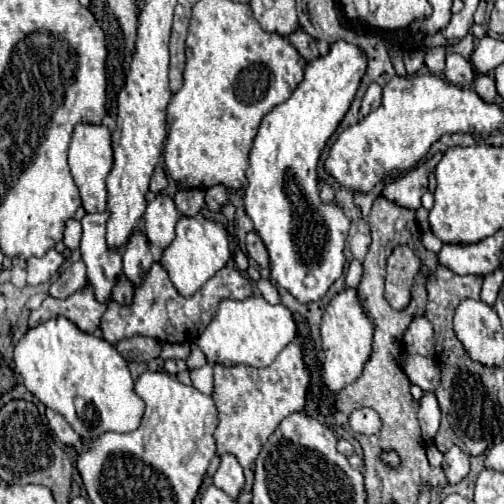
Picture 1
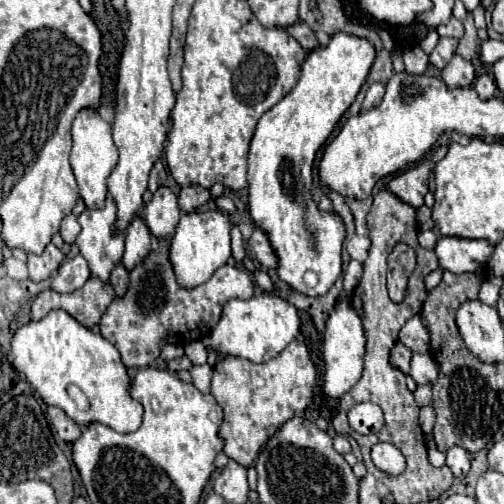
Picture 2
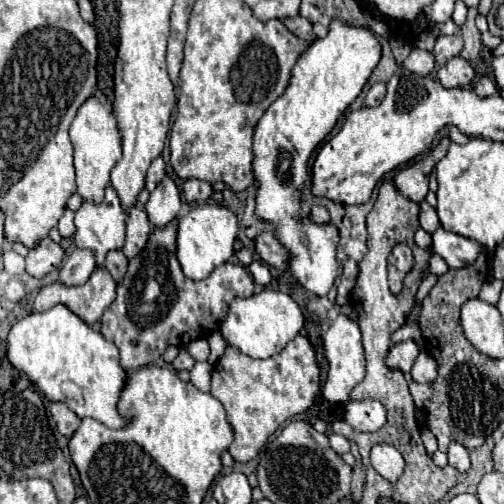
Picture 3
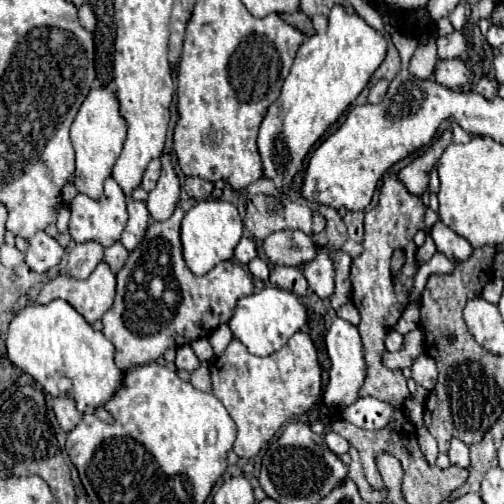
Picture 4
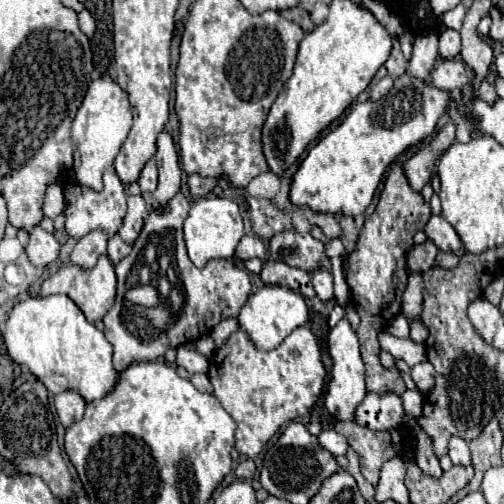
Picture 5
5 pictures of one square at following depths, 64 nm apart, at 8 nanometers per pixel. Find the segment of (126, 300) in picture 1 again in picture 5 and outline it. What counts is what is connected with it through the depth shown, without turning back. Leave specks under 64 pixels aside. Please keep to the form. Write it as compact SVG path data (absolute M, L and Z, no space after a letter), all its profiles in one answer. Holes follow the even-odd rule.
M116 234L116 236L108 242L108 250L106 250L106 254L108 254L108 258L112 260L112 264L118 264L122 258L128 256L130 250L132 250L132 248L130 248L128 244L124 244L124 240Z

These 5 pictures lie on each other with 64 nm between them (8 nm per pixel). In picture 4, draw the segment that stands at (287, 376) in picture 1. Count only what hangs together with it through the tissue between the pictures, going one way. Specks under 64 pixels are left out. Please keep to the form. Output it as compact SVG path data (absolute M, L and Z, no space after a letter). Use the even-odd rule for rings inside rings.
M296 332L296 336L292 336L292 340L288 340L288 344L282 350L278 350L266 358L252 356L238 340L232 340L228 344L228 348L224 350L224 354L218 356L216 362L210 366L210 376L212 376L214 396L224 404L224 408L228 410L230 418L234 420L234 424L238 428L232 450L240 458L256 456L260 452L260 448L278 432L278 428L286 420L304 414L318 400L318 396L322 392L322 370L320 370L318 358L316 358L316 348L306 332Z

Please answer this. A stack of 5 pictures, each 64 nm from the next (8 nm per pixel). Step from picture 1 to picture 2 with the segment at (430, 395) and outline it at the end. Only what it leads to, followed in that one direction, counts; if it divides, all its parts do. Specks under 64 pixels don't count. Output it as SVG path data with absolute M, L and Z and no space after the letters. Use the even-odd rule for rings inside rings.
M432 404L422 406L422 408L420 408L420 426L422 426L424 434L432 434L432 430L434 430L434 422L436 422L434 406L432 406Z

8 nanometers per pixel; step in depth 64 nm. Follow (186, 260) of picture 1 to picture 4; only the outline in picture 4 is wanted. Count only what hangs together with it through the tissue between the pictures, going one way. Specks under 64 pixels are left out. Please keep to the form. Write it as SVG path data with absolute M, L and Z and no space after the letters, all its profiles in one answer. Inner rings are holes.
M202 200L196 206L192 206L182 218L182 228L180 228L182 256L190 272L196 276L204 276L218 262L230 260L234 256L234 248L242 236L242 230L244 230L244 224L238 216L236 206L232 206L230 202Z

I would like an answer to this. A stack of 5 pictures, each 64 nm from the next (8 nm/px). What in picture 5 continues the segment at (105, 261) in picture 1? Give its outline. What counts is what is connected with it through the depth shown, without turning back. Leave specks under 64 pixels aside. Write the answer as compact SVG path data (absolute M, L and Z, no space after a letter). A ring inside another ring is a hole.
M108 168L108 172L104 172L104 190L102 192L92 192L84 186L70 184L64 188L64 200L66 200L66 208L64 208L66 232L76 240L90 234L92 230L104 230L108 234L108 238L112 238L120 230L122 220L126 216L126 192L112 168Z

